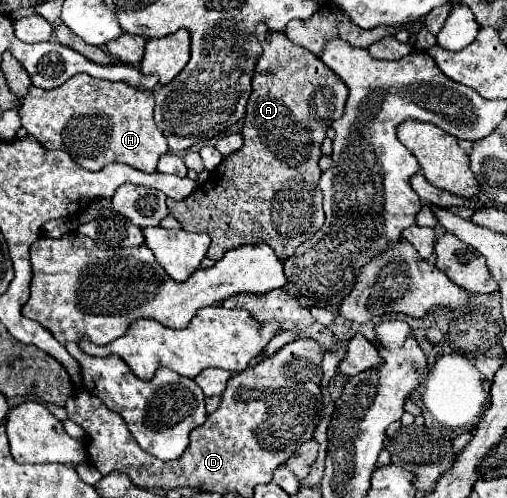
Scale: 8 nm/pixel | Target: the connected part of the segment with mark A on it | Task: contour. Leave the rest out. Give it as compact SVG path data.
M260 23L260 25L256 27L256 35L258 35L258 41L260 41L260 45L262 45L262 57L260 57L260 61L256 63L256 73L254 73L254 79L252 79L252 95L250 95L250 99L248 99L246 117L244 117L244 127L242 127L242 131L240 131L240 135L242 135L242 139L244 139L244 147L240 147L240 151L236 151L236 153L224 157L222 163L214 169L214 179L212 179L212 175L210 175L210 179L208 179L204 185L200 185L190 197L186 197L186 199L182 199L182 201L174 201L174 199L168 199L168 201L166 201L166 203L168 203L168 209L170 209L170 215L180 221L180 225L182 225L184 231L190 231L190 233L200 233L200 231L202 231L202 233L208 233L208 235L212 237L210 249L208 249L208 253L206 253L212 261L220 261L222 255L224 255L226 251L230 251L230 249L236 249L236 247L242 247L242 245L252 245L252 243L268 243L268 245L276 251L276 255L278 255L282 261L286 261L286 259L294 253L294 249L296 249L298 245L302 245L304 241L308 241L308 239L322 227L322 223L324 223L322 191L320 191L320 185L318 185L318 179L320 179L320 173L322 173L320 167L318 167L318 159L320 159L320 155L322 155L322 153L320 153L320 145L322 145L322 141L324 141L324 137L326 137L326 127L328 127L334 119L340 119L340 115L344 113L344 105L346 105L346 97L348 97L348 88L335 73L332 73L332 71L320 61L320 57L312 55L312 53L310 53L308 49L304 49L304 47L298 47L298 45L290 43L284 33L268 31L266 25Z

